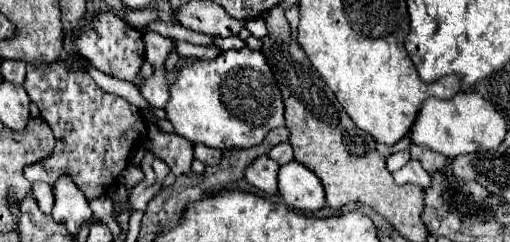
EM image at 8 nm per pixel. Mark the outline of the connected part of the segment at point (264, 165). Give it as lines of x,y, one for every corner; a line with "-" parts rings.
264,154
264,156
258,156
258,158
246,168
244,178
246,178
252,186
256,186
258,190
262,190
264,194
272,196
272,194
276,194
276,172
278,172
278,168
280,168
280,166
278,166
272,158
268,158
268,156

